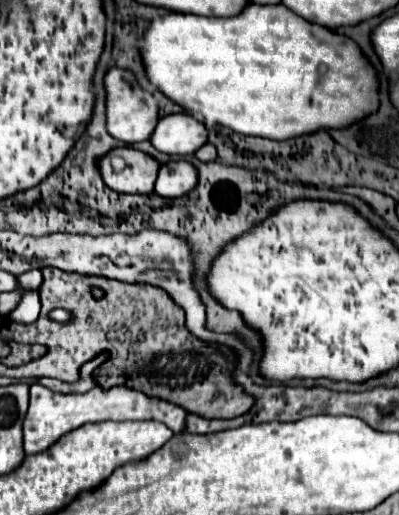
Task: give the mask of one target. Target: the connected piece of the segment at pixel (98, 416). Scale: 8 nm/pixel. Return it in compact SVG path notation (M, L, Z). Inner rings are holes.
M34 384L30 388L30 408L24 420L24 452L26 454L36 454L52 446L62 434L76 430L82 424L88 422L122 422L122 420L156 420L166 424L172 432L182 432L184 430L184 420L186 414L178 406L172 406L170 402L164 402L160 398L148 398L146 394L128 390L124 386L112 388L112 390L98 390L94 386L86 394L56 394L42 384Z

